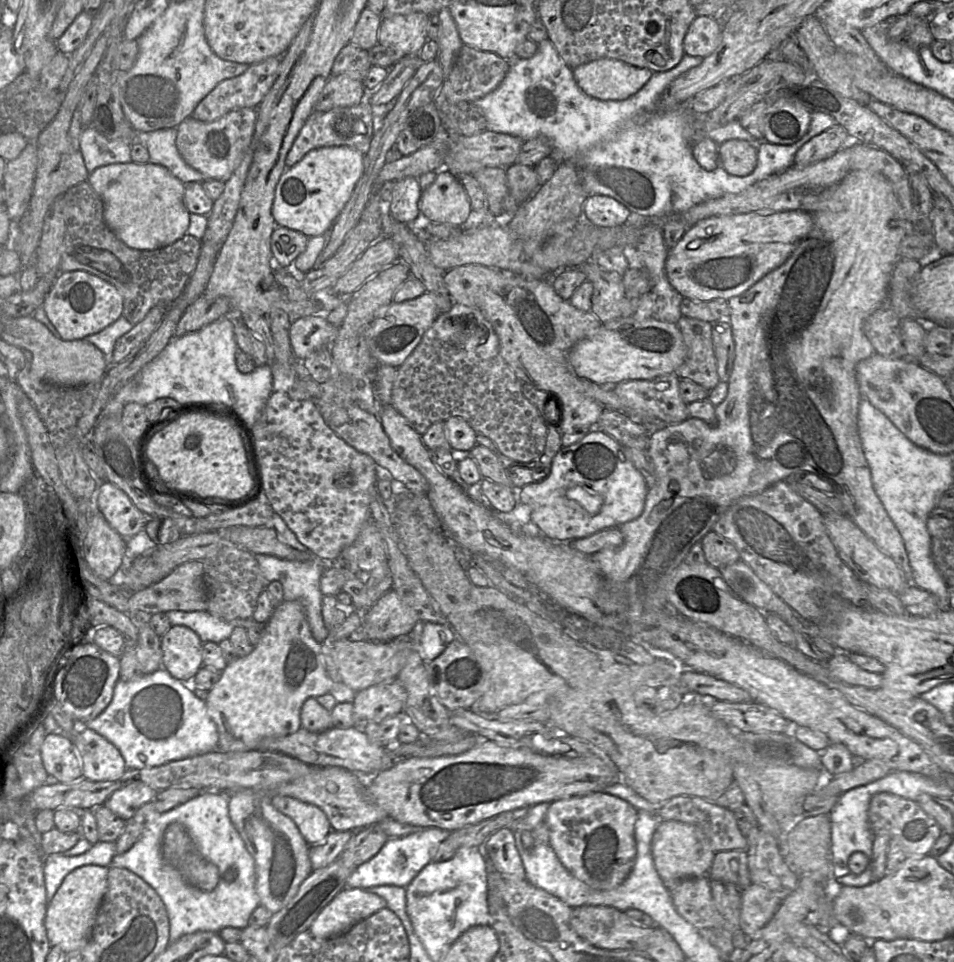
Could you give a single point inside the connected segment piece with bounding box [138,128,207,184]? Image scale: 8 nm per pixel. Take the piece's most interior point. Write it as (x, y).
(161, 144)

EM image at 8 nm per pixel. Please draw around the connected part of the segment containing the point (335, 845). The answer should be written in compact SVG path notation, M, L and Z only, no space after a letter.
M333 830L323 842L310 845L309 858L312 869L326 867L338 859L352 835L352 831Z

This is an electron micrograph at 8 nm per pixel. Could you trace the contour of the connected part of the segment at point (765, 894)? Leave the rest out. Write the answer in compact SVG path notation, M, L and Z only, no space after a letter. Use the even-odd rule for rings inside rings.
M751 884L741 892L740 929L751 939L769 923L786 897L761 885Z

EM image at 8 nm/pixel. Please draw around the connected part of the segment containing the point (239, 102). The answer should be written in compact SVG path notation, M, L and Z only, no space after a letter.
M270 57L260 63L250 65L245 73L220 82L196 106L191 117L209 123L218 120L233 110L258 107L277 79L280 64L281 57Z

